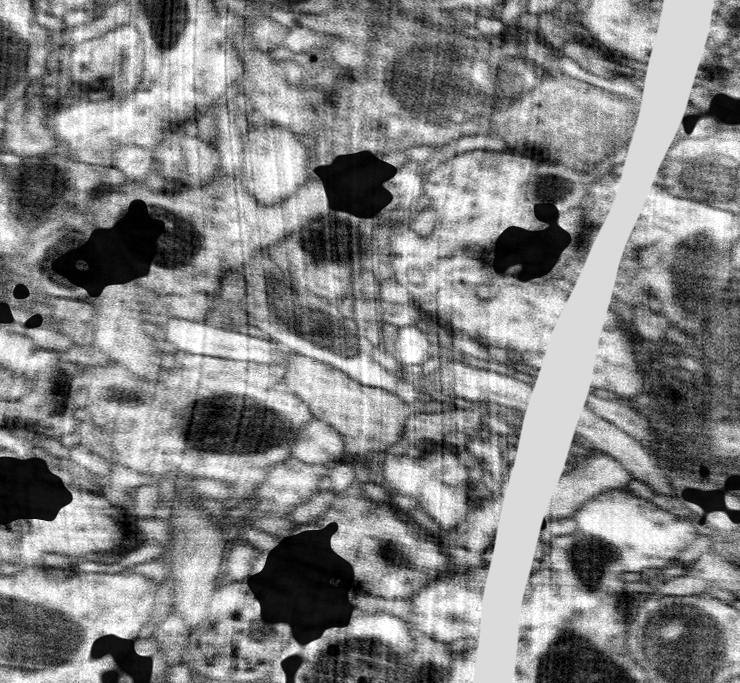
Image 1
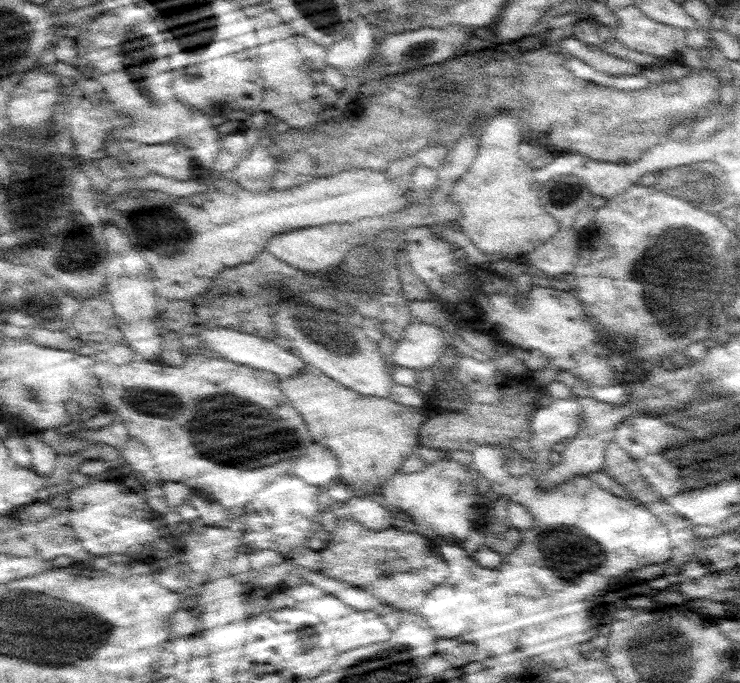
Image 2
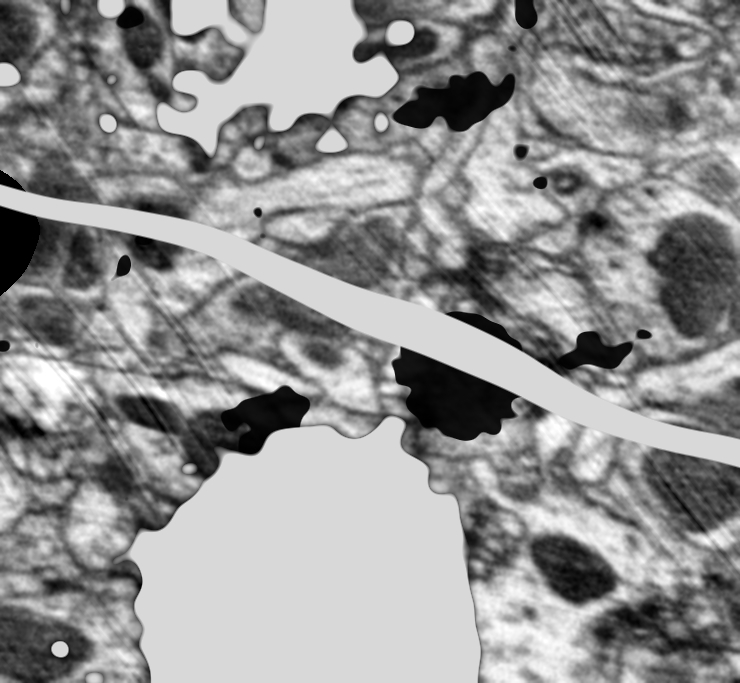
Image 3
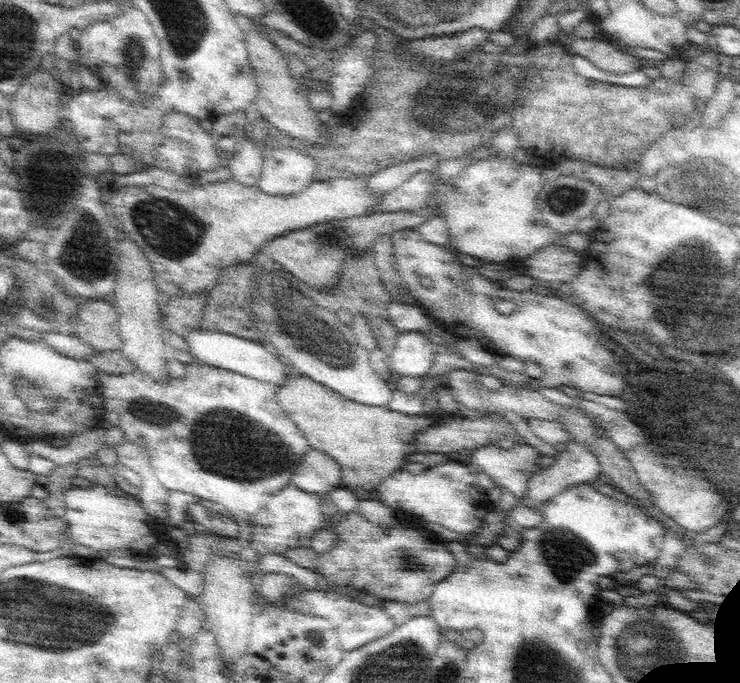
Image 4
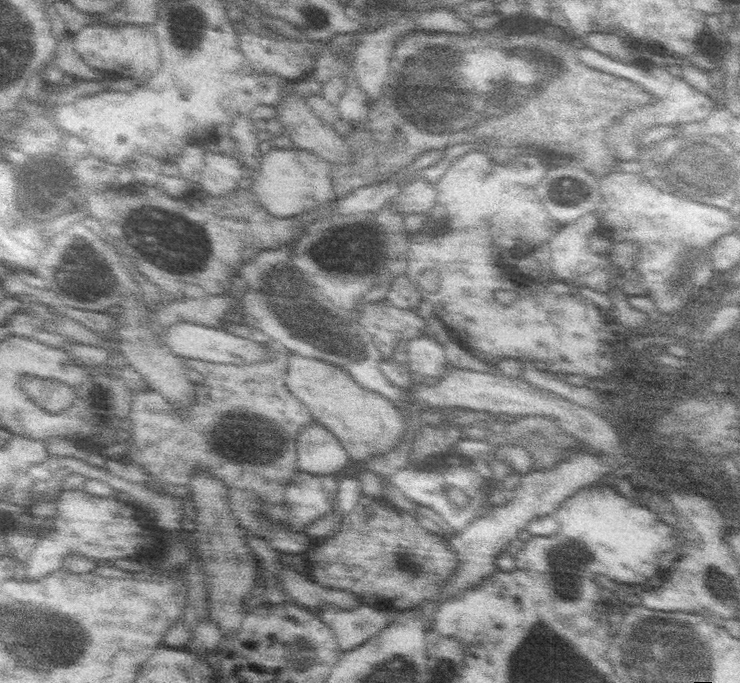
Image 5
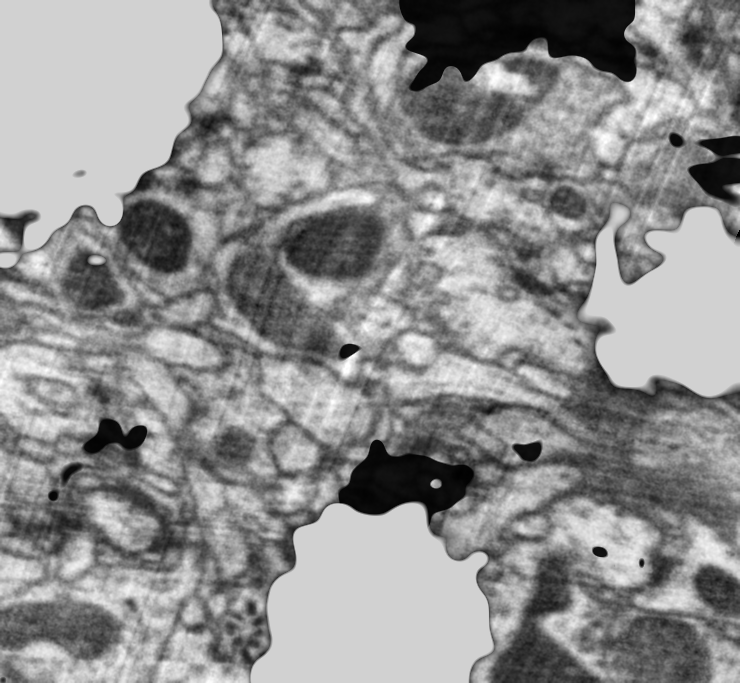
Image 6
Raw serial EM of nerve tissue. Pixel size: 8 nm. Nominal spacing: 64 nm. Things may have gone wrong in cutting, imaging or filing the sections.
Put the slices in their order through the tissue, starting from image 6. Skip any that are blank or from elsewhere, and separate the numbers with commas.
6, 5, 1, 4, 2, 3

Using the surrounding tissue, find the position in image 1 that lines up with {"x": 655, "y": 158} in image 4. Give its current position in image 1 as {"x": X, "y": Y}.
{"x": 670, "y": 161}

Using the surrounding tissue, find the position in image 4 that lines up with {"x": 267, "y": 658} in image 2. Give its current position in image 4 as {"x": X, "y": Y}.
{"x": 273, "y": 663}

